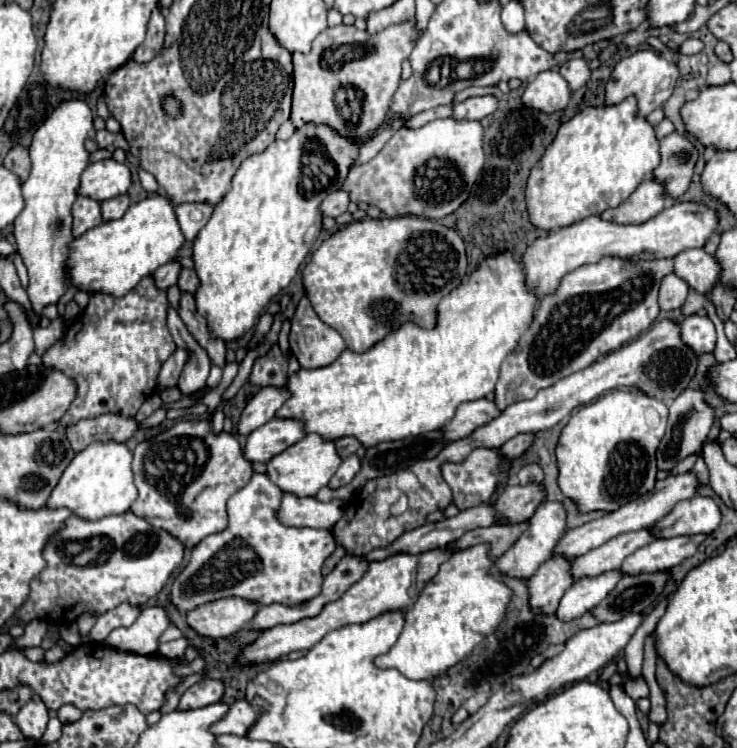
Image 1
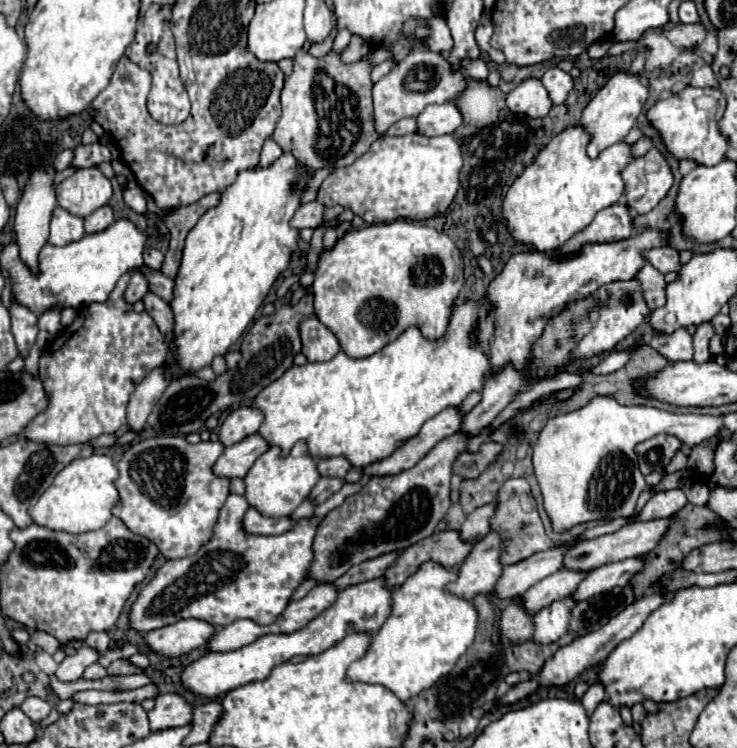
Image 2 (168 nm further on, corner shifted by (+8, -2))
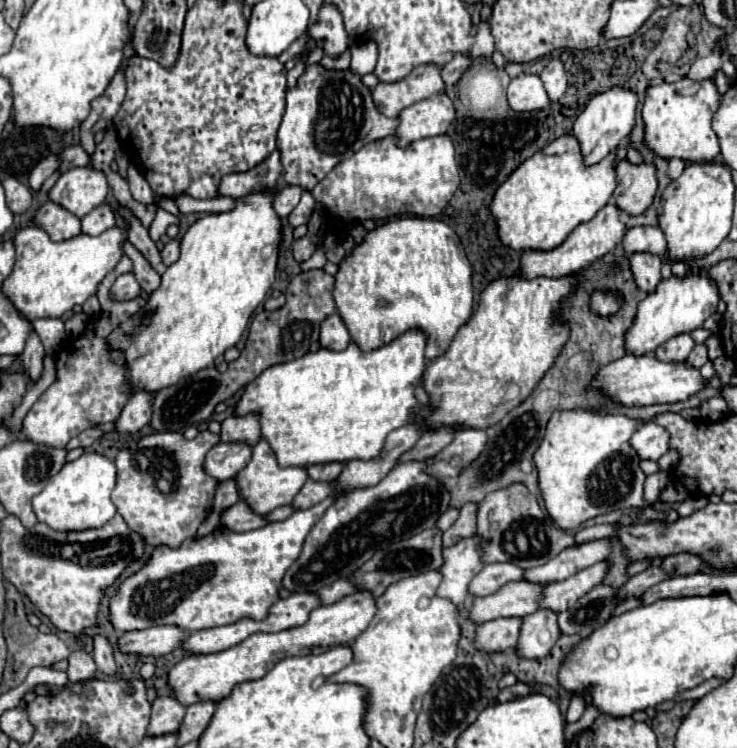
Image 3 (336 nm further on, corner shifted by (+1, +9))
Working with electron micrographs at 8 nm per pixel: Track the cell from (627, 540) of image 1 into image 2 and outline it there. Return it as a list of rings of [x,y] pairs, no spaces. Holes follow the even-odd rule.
[[[560,569],[548,577],[544,577],[540,583],[532,585],[520,599],[524,599],[524,607],[528,607],[528,611],[532,611],[532,615],[536,615],[540,609],[548,607],[548,603],[568,597],[584,577],[586,577],[584,571]]]

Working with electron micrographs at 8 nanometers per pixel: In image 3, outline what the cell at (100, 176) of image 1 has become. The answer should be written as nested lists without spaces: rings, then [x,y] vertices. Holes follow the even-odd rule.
[[[91,166],[85,168],[71,168],[69,172],[61,174],[55,186],[49,192],[49,198],[63,208],[75,212],[75,216],[83,218],[93,208],[105,202],[109,192],[109,180],[101,170]]]

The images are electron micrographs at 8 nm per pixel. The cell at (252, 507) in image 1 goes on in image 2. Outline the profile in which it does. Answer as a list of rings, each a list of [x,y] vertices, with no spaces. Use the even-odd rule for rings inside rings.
[[[362,477],[356,483],[344,483],[336,495],[318,505],[310,517],[300,519],[292,531],[274,537],[244,533],[242,517],[248,509],[248,501],[244,495],[230,493],[220,509],[220,519],[212,531],[212,539],[192,557],[166,561],[142,587],[128,613],[130,627],[138,633],[146,633],[188,617],[204,619],[216,629],[222,629],[238,619],[252,619],[260,625],[274,623],[288,605],[296,587],[304,581],[314,557],[314,533],[318,523],[330,511],[328,505],[342,505],[344,499],[360,491],[364,483],[368,483],[368,477]]]

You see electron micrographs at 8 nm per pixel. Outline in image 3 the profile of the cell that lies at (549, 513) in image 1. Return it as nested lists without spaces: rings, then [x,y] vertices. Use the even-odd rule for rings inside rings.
[[[471,536],[463,538],[459,544],[445,548],[445,564],[441,568],[443,582],[439,586],[439,596],[449,598],[453,604],[461,606],[469,596],[469,582],[483,570],[485,562],[481,558],[483,538]]]

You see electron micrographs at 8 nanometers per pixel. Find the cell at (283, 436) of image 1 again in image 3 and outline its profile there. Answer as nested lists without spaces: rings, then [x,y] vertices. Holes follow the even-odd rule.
[[[221,442],[205,458],[207,474],[217,480],[235,478],[251,460],[253,446],[247,442]]]

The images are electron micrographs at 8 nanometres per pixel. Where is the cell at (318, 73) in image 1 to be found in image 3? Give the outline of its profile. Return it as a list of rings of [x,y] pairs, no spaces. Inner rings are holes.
[[[311,64],[297,84],[287,90],[287,110],[276,140],[285,168],[283,180],[287,184],[301,184],[303,190],[313,190],[335,164],[353,156],[367,142],[395,134],[397,126],[397,118],[387,118],[375,108],[371,90],[361,82],[359,74]]]

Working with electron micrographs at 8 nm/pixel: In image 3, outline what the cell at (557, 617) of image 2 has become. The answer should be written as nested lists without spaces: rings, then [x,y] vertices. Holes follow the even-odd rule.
[[[539,608],[531,616],[523,618],[523,632],[519,638],[519,654],[531,658],[543,658],[553,648],[557,638],[561,636],[557,624],[557,612],[549,608]]]

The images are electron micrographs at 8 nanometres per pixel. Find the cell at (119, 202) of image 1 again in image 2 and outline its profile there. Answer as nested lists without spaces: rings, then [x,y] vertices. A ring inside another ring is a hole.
[[[104,205],[100,209],[96,209],[94,213],[90,213],[88,217],[84,217],[84,233],[92,235],[92,233],[100,233],[106,227],[110,227],[114,223],[114,213],[110,205]]]

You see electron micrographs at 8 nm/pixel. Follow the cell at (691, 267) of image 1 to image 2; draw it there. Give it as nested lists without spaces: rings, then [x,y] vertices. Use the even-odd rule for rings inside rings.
[[[664,245],[664,247],[654,247],[652,251],[648,251],[648,263],[654,265],[660,273],[668,273],[668,271],[678,271],[680,263],[678,263],[678,251]]]

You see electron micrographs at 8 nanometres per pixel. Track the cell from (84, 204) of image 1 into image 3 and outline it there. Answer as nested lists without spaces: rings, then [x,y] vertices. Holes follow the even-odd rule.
[[[51,200],[37,210],[35,222],[51,236],[51,240],[67,240],[81,234],[81,220],[73,212]]]

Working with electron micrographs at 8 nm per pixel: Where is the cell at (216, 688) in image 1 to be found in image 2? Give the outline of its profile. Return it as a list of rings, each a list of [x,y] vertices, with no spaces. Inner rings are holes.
[[[158,695],[156,707],[148,711],[148,721],[152,731],[164,727],[182,727],[192,721],[192,707],[180,695]]]

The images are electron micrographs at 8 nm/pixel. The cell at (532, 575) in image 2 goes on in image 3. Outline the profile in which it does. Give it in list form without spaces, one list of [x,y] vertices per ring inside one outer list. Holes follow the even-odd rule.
[[[499,562],[499,564],[487,564],[475,580],[471,580],[471,594],[475,596],[489,596],[495,594],[499,588],[513,580],[521,580],[525,570],[513,562]]]

